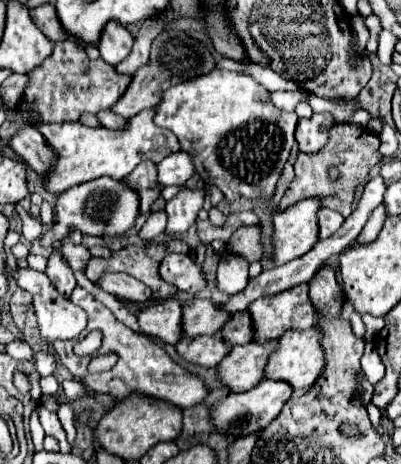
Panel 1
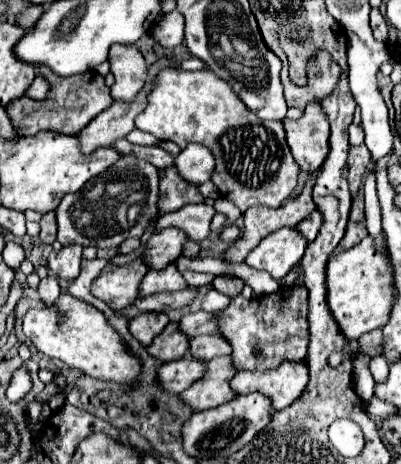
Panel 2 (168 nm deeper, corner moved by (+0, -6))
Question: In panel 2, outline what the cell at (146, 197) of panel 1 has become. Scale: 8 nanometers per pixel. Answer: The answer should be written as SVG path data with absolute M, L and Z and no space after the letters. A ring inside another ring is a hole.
M168 168L160 172L160 212L174 212L190 202L204 202L204 196L200 194L196 184L188 184L176 168Z

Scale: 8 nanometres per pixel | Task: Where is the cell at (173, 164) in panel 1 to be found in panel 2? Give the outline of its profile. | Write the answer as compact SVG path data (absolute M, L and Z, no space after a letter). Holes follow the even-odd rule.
M190 144L176 156L176 168L180 176L192 184L204 184L212 178L214 156L202 144Z

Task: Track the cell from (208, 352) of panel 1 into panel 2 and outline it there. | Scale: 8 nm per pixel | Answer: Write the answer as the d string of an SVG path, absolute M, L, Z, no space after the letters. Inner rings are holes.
M186 354L180 360L166 362L156 370L156 384L172 394L182 394L192 382L204 374L206 364Z

